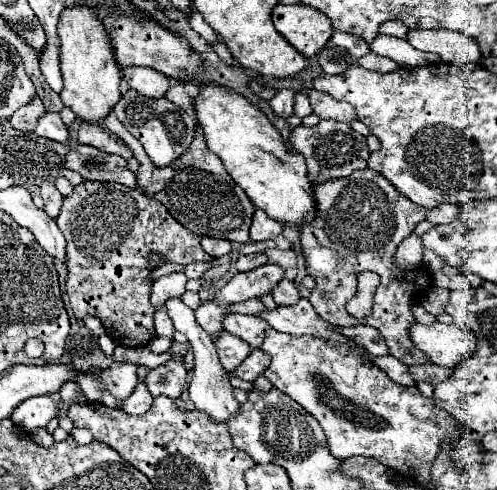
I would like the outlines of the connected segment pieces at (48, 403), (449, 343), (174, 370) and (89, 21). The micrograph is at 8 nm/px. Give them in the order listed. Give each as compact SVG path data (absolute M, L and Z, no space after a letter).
M35 396L31 400L25 400L19 404L19 408L11 414L11 420L21 426L23 430L33 430L39 426L47 426L51 418L59 414L57 400L53 396Z
M411 324L411 340L431 364L453 368L475 352L475 336L455 324Z
M173 342L171 348L171 360L149 370L145 384L153 396L169 396L169 398L179 398L187 380L187 368L185 368L185 352L187 346Z
M67 6L59 20L57 32L61 38L61 72L65 80L61 100L81 120L99 124L121 98L121 72L111 56L111 44L107 44L107 36L103 36L103 28L99 28L99 20L91 16L89 8Z

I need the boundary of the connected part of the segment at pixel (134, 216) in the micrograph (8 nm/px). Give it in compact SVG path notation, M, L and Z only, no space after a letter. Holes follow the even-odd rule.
M85 180L79 186L75 186L73 192L63 198L63 206L57 216L57 226L61 228L67 240L67 294L75 316L79 320L83 320L87 314L99 318L101 324L105 326L105 332L115 340L115 344L127 348L141 348L155 336L155 328L153 328L155 308L149 304L149 294L151 294L151 282L149 282L151 266L147 262L149 252L163 254L169 262L177 262L177 264L213 260L201 248L201 236L189 232L173 216L169 216L167 208L159 200L143 196L143 192L139 192L137 188L121 186L117 182ZM81 218L85 218L85 230L75 230Z

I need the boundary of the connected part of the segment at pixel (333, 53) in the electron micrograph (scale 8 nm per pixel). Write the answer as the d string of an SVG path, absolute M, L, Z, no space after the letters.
M333 32L331 40L317 54L317 62L325 76L333 76L343 74L347 66L357 64L357 60L367 52L369 44L363 38L347 32Z

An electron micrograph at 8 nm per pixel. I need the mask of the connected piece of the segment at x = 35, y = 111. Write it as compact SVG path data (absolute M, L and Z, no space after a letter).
M35 96L35 98L31 98L31 104L21 106L21 108L9 118L9 122L11 122L13 128L17 128L17 130L21 130L21 132L31 132L31 130L35 128L35 118L39 118L41 112L45 112L45 108L43 108L41 100Z

